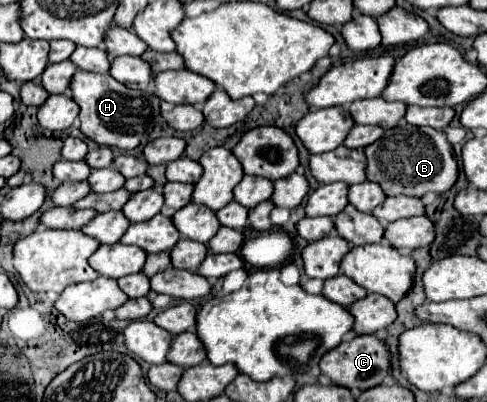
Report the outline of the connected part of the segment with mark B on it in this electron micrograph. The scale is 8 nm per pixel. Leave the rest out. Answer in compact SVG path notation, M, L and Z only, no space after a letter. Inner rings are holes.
M400 123L394 129L386 129L386 133L364 151L368 157L368 181L376 181L386 195L422 197L428 191L444 193L456 183L460 173L458 159L452 145L446 141L446 133L432 127Z

